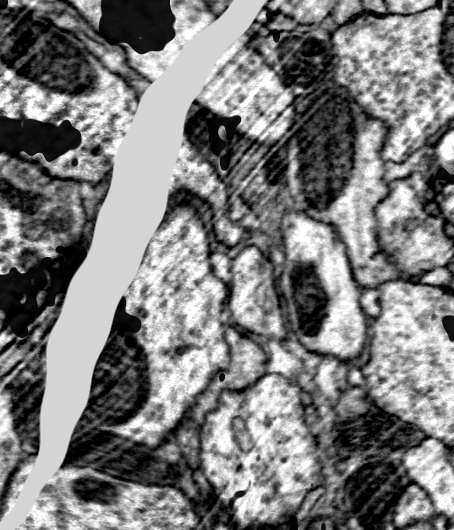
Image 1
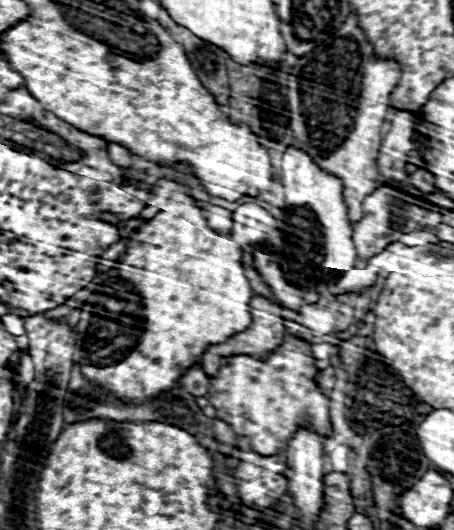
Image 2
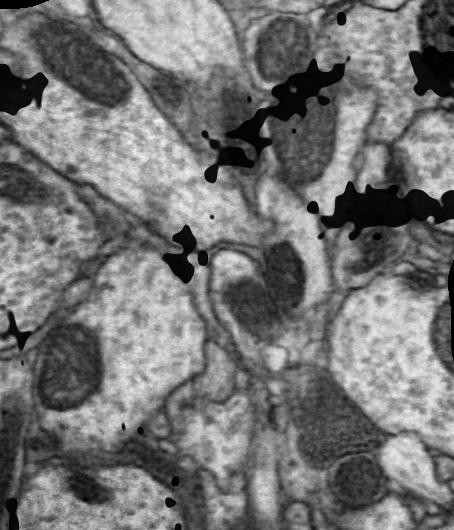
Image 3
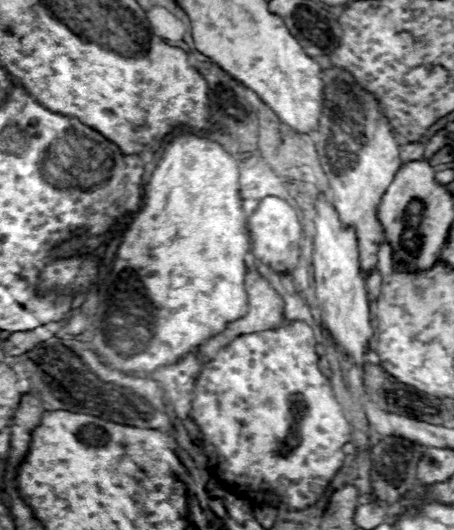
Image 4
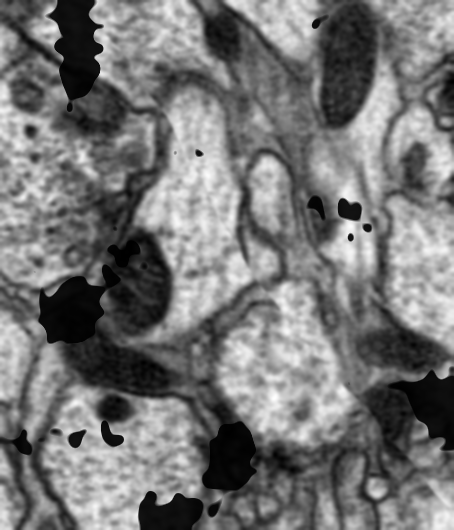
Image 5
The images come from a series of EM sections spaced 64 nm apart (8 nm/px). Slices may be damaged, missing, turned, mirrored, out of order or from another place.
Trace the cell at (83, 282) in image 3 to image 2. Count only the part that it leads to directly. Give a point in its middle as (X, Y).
(110, 257)

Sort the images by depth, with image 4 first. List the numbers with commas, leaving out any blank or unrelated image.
4, 5, 1, 2, 3

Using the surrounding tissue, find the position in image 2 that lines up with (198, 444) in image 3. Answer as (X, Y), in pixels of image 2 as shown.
(238, 404)

